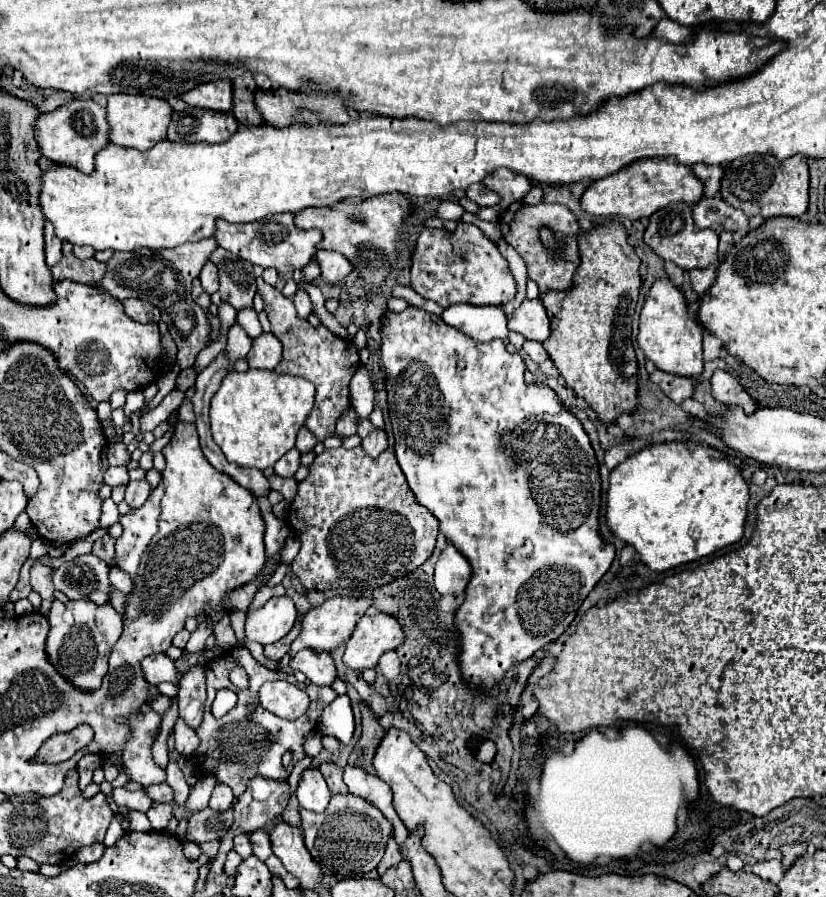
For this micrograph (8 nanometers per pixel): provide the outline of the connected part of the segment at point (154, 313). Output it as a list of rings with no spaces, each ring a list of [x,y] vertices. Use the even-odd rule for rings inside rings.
[[[129,298],[127,302],[123,302],[123,306],[125,306],[127,316],[133,318],[135,322],[141,322],[141,324],[147,324],[147,322],[159,322],[159,310],[157,310],[151,302]]]

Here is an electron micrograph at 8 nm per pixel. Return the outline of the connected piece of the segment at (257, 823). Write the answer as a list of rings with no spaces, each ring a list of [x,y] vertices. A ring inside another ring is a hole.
[[[255,776],[247,784],[247,790],[233,804],[233,810],[235,810],[235,826],[221,838],[221,848],[219,848],[219,852],[215,856],[215,862],[211,864],[211,872],[209,872],[207,878],[215,878],[215,876],[223,874],[223,858],[231,850],[231,838],[235,838],[239,832],[253,832],[253,830],[259,830],[259,828],[265,828],[267,824],[271,824],[285,810],[287,802],[289,802],[289,796],[291,796],[291,790],[289,790],[289,782],[287,780],[271,780],[271,778]]]

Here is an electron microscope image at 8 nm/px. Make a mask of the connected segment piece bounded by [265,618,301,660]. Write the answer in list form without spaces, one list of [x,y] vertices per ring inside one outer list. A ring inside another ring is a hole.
[[[297,618],[295,626],[291,628],[291,634],[283,636],[279,642],[273,642],[273,644],[267,644],[267,646],[265,646],[265,656],[267,656],[269,660],[281,660],[281,658],[289,652],[289,646],[291,646],[291,642],[299,636],[299,632],[301,632],[301,620]]]

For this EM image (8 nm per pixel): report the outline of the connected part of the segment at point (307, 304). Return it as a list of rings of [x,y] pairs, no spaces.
[[[297,290],[295,294],[293,294],[293,304],[295,304],[295,308],[297,308],[297,314],[301,316],[301,318],[307,318],[309,314],[311,314],[311,308],[313,308],[313,304],[311,304],[311,300],[309,300],[309,294],[305,292],[305,290]]]

